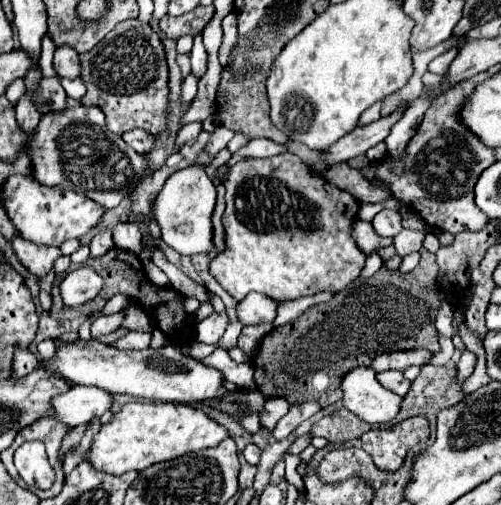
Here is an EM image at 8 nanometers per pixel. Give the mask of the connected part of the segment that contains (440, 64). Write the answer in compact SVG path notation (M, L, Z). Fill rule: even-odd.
M453 47L446 51L445 53L439 55L428 65L428 70L435 74L445 74L449 65L458 53L458 48Z

